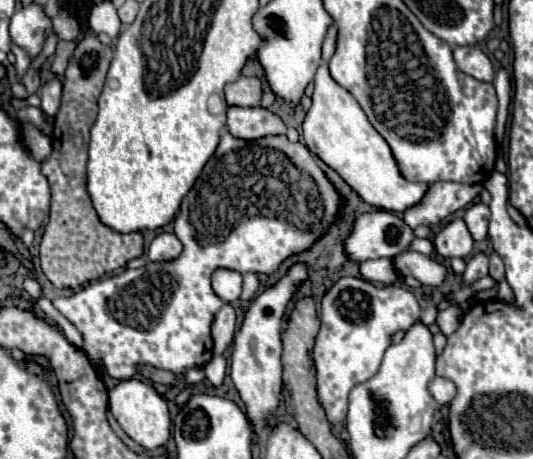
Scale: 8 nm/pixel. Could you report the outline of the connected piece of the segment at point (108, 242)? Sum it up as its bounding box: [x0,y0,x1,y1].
[40,33,144,289]

